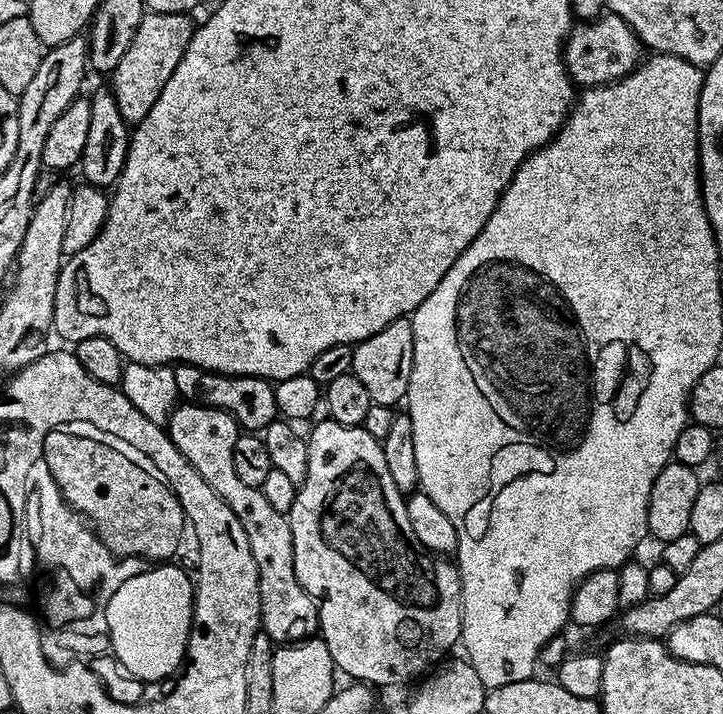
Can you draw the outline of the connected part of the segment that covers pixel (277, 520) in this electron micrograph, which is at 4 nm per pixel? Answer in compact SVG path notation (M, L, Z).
M180 402L167 422L166 431L174 442L174 446L178 446L182 458L186 458L190 466L194 466L198 474L202 474L202 482L206 482L206 486L210 486L210 490L214 490L214 494L218 494L218 498L222 498L222 502L226 502L226 506L234 510L234 518L238 518L242 522L242 530L246 530L246 542L250 542L250 550L258 566L262 631L276 646L296 644L300 640L309 639L320 627L320 610L316 601L312 599L312 595L300 585L294 574L294 534L290 530L287 515L274 510L274 506L266 502L266 494L262 494L260 488L246 486L246 482L242 482L242 478L238 478L234 470L234 442L238 442L242 434L242 429L236 419L222 410L208 407L203 402Z

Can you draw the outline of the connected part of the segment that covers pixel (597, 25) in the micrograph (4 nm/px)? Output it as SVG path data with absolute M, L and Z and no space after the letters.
M605 11L592 20L573 23L564 39L564 68L573 85L581 89L614 84L633 72L641 59L642 45L634 30L618 14L610 11Z

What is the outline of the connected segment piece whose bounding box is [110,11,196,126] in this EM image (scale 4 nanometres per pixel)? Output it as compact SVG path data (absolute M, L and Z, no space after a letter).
M147 11L142 22L138 24L137 33L134 34L134 39L130 44L125 54L122 54L122 59L118 62L116 70L110 74L110 90L115 94L115 101L118 104L118 110L122 113L122 118L125 124L135 126L150 112L150 107L154 106L157 101L158 94L161 93L165 82L174 72L178 62L181 61L182 54L185 53L186 46L189 45L190 38L196 29L195 22L192 22L193 17L189 13L179 12L178 14L162 14L161 12Z

